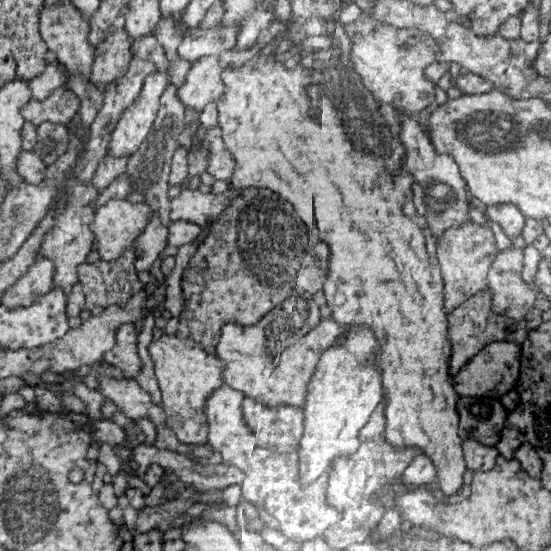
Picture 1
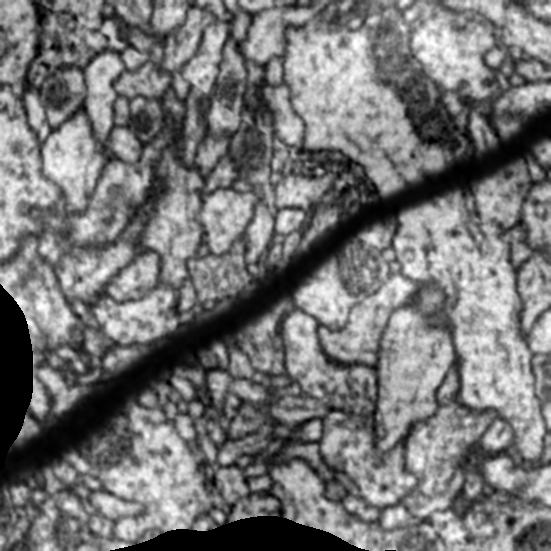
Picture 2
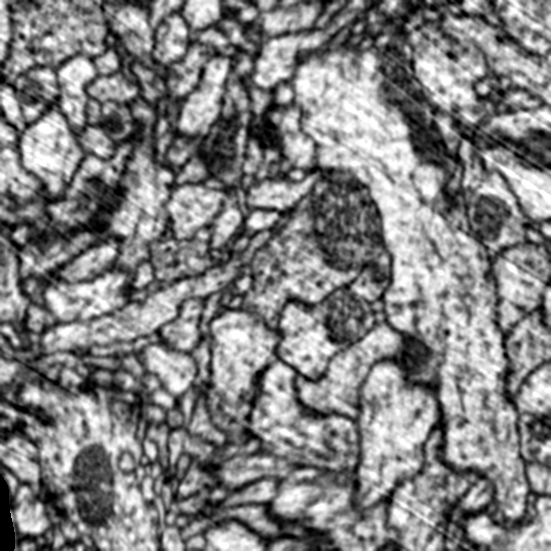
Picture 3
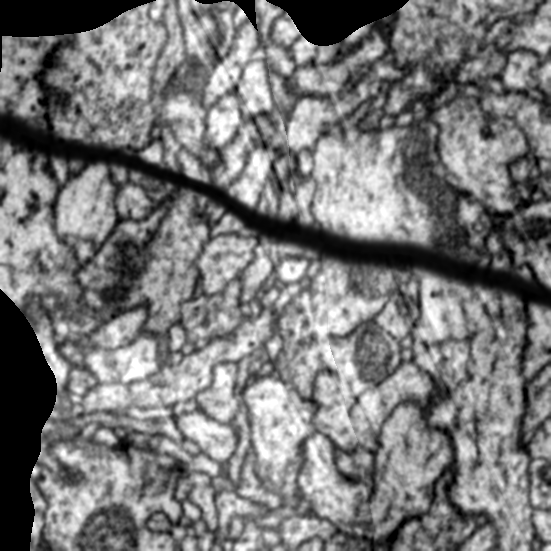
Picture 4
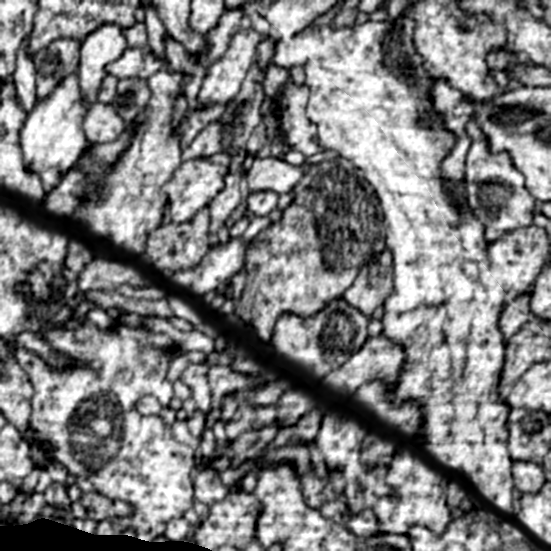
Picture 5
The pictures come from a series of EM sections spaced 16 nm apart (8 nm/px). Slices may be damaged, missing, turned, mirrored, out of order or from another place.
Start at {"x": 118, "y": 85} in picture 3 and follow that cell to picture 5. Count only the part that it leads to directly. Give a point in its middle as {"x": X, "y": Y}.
{"x": 141, "y": 62}

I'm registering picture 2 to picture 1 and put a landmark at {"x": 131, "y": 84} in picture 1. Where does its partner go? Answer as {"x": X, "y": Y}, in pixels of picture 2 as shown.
{"x": 191, "y": 36}

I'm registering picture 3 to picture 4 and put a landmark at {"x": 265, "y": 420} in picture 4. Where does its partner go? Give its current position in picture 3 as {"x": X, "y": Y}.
{"x": 228, "y": 349}

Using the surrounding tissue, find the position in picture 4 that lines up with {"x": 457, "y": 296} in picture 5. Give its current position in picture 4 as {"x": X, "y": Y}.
{"x": 480, "y": 335}

